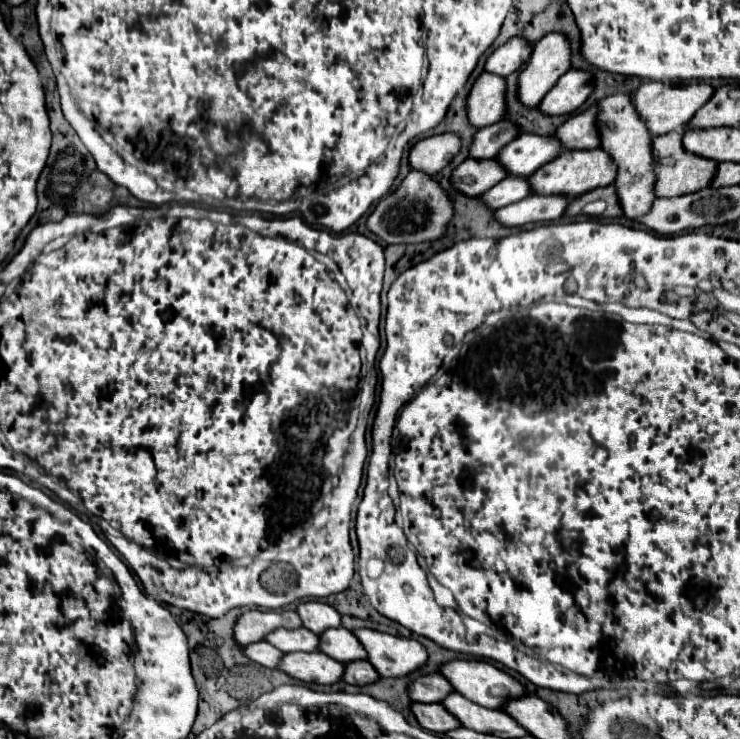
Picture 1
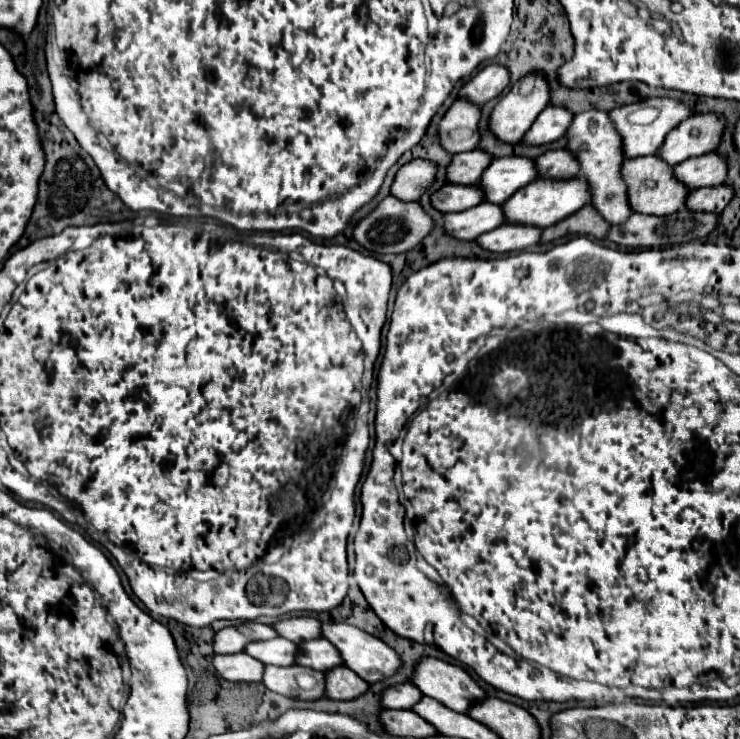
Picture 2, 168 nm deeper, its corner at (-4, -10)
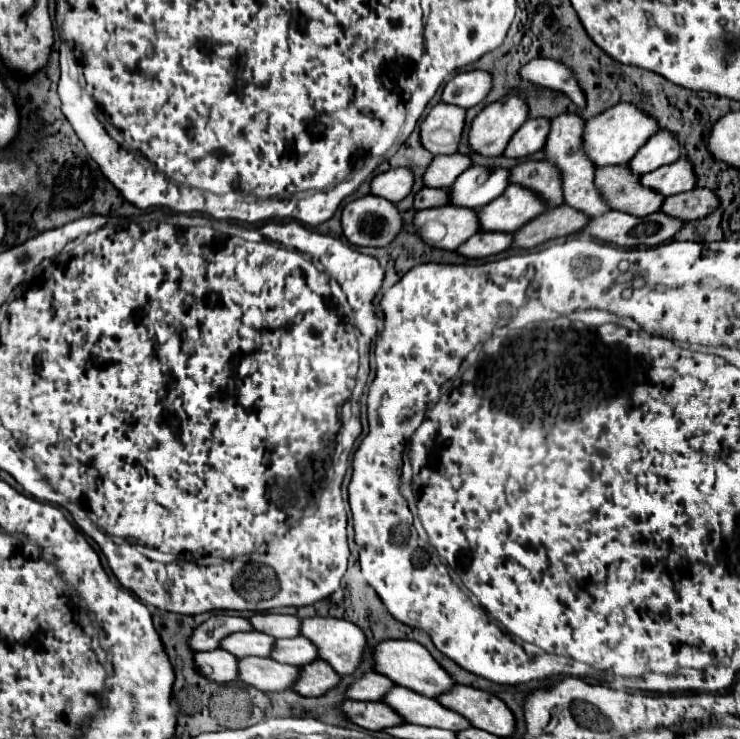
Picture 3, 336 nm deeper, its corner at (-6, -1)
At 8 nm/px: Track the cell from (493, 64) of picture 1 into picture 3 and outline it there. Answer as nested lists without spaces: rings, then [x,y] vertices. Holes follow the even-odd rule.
[[[468,71],[450,79],[442,91],[442,101],[470,109],[484,101],[492,87],[492,77],[486,71]]]

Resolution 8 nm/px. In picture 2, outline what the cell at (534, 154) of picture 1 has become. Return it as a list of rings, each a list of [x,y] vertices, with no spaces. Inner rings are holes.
[[[526,156],[494,158],[480,178],[488,202],[504,204],[516,190],[534,180],[534,160]]]

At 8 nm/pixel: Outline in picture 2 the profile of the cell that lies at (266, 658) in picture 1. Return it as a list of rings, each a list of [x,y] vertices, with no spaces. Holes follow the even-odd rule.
[[[238,652],[230,656],[214,656],[214,668],[230,682],[260,682],[266,666],[246,652]]]

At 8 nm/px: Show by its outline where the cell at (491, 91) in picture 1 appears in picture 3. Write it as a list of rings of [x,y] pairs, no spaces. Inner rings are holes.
[[[438,103],[428,117],[422,121],[420,125],[420,143],[426,151],[430,151],[432,155],[448,155],[454,153],[458,143],[460,143],[460,133],[464,129],[464,109],[456,107],[456,105],[446,105],[446,103]],[[436,129],[446,129],[452,133],[454,141],[450,145],[438,145],[434,141],[430,141],[430,133]]]

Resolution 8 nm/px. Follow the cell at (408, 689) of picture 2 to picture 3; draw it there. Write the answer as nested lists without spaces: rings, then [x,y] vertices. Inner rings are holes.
[[[372,671],[372,673],[364,673],[352,685],[348,685],[344,695],[346,699],[354,699],[354,701],[378,701],[388,691],[388,687],[394,687],[394,683],[384,675]]]

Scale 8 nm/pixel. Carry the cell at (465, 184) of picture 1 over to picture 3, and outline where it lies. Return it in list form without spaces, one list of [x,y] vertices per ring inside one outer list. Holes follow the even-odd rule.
[[[420,189],[414,195],[414,209],[432,209],[432,207],[442,207],[448,203],[448,191],[446,189]]]

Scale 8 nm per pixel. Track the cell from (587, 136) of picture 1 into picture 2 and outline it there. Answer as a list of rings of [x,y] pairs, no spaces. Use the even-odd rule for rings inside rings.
[[[566,148],[548,150],[536,158],[538,176],[542,178],[574,178],[578,176],[578,160],[566,152]]]

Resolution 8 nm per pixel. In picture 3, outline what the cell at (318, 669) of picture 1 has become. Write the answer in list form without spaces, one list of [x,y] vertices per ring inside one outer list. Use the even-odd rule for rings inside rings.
[[[244,657],[238,663],[238,681],[256,687],[260,691],[284,691],[290,689],[298,669],[292,665],[280,665],[268,657]]]

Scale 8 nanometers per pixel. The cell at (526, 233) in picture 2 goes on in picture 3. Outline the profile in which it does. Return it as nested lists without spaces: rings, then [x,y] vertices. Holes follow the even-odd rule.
[[[478,231],[466,243],[462,243],[456,249],[456,253],[466,257],[466,259],[484,259],[484,257],[506,251],[510,245],[512,245],[512,235],[510,233],[484,233],[484,231]]]

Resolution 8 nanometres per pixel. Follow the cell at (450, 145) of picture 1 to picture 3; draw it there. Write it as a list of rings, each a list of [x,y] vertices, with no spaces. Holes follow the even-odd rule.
[[[398,167],[398,169],[390,169],[386,173],[376,175],[370,183],[370,193],[382,199],[388,199],[392,203],[398,203],[410,193],[412,185],[414,185],[412,171]]]

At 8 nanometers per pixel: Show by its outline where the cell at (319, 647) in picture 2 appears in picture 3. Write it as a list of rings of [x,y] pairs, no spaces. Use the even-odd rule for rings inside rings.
[[[306,637],[276,639],[270,659],[278,661],[278,663],[302,667],[302,665],[308,665],[316,659],[316,647]]]

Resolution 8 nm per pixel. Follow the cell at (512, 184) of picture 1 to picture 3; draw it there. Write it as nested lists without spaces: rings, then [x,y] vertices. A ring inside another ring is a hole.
[[[454,205],[418,211],[412,225],[424,243],[444,251],[454,251],[480,229],[474,209]]]

